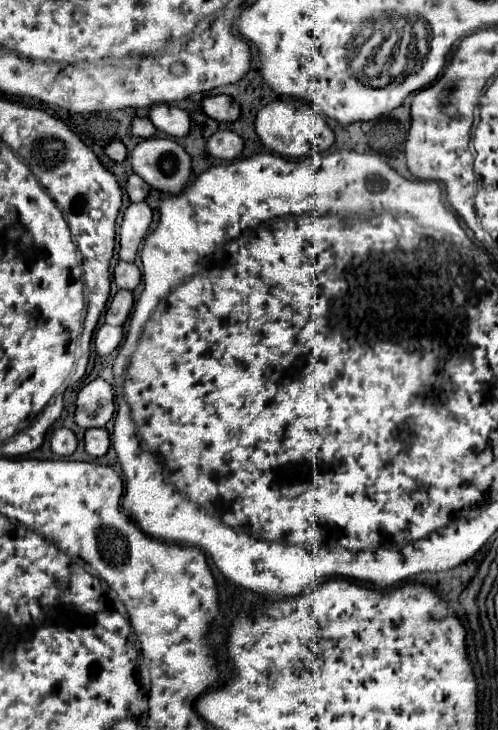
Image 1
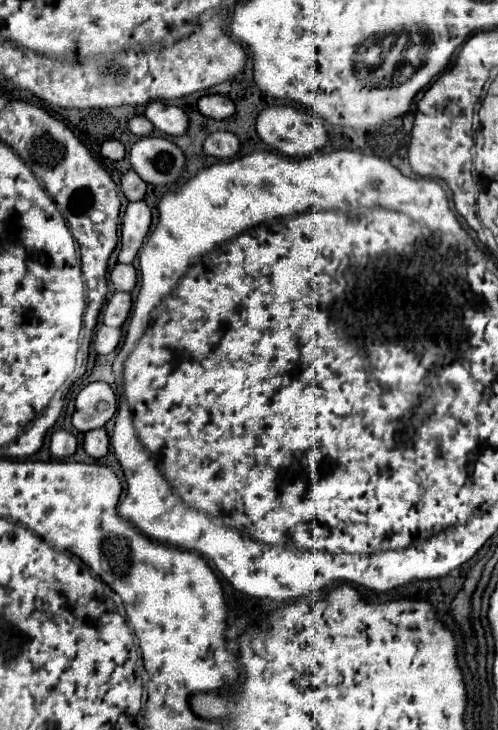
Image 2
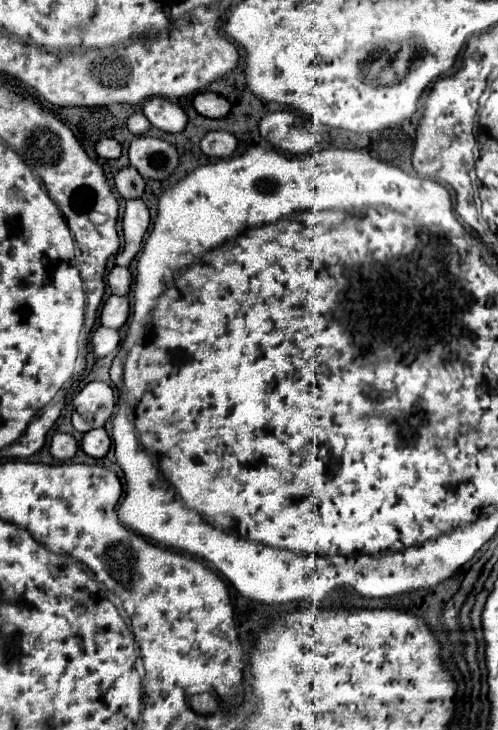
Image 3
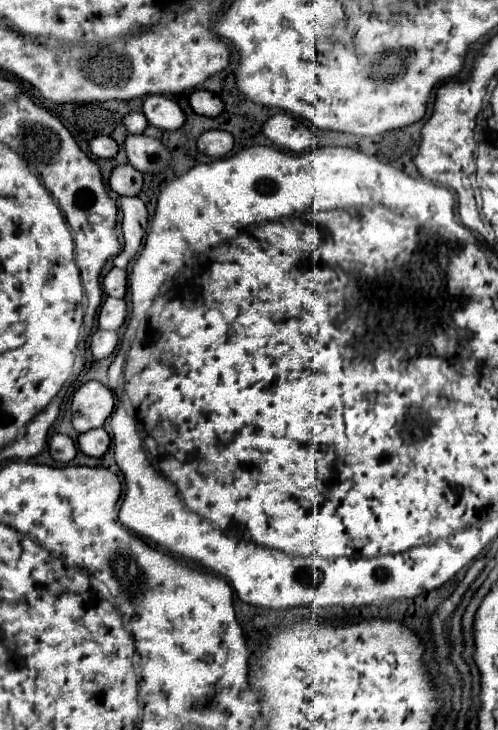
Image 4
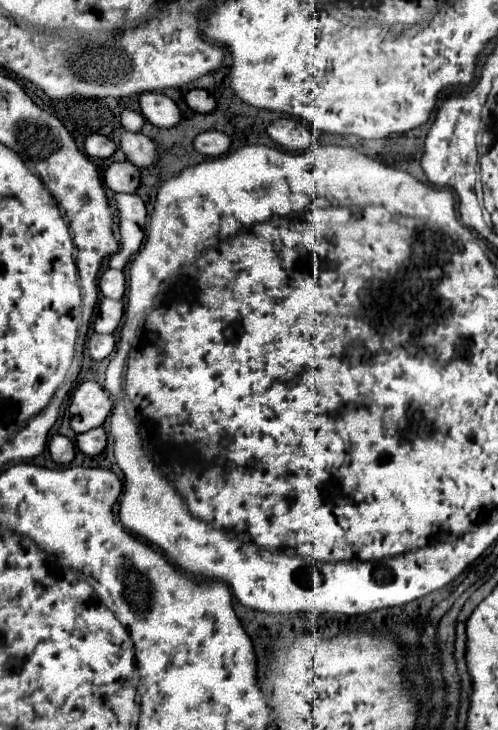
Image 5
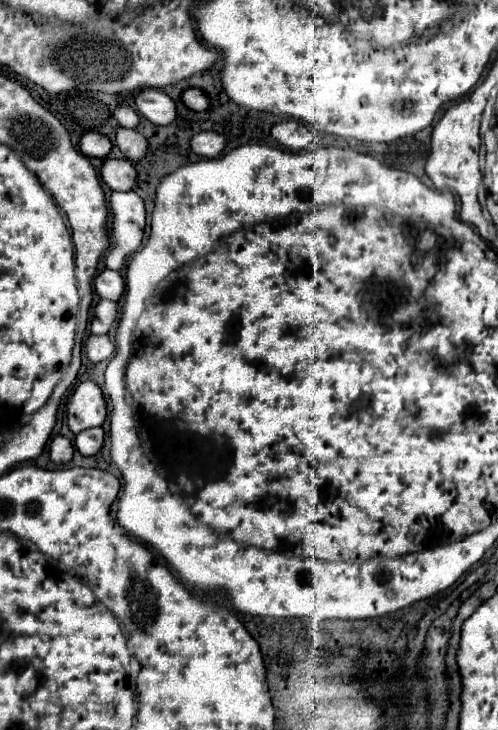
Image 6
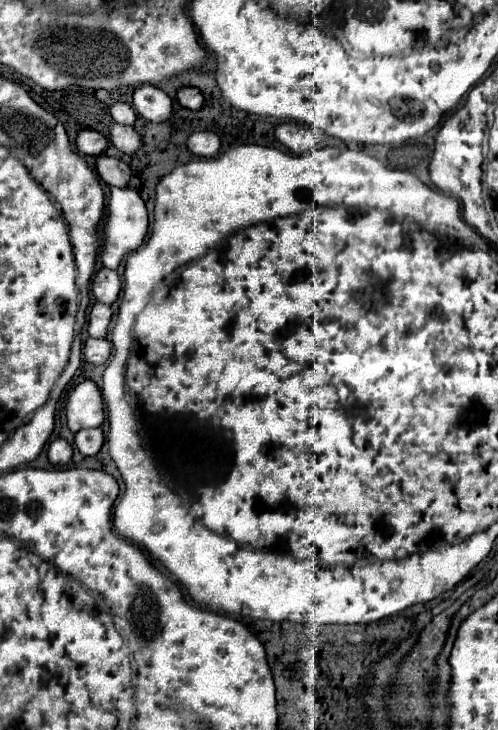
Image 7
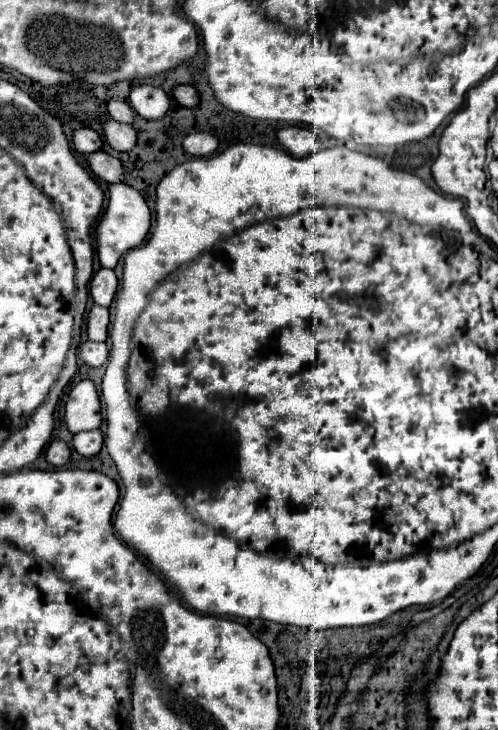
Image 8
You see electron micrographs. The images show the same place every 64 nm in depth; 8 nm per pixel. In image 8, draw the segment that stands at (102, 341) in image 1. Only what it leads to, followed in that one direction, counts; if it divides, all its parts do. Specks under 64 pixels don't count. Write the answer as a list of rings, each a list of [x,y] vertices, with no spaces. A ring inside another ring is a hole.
[[[86,340],[82,346],[80,346],[80,358],[92,366],[92,368],[98,368],[106,362],[108,358],[108,346],[104,342],[92,342],[92,340]]]

